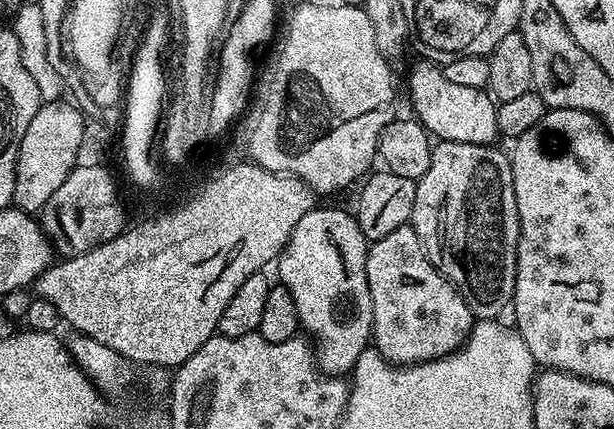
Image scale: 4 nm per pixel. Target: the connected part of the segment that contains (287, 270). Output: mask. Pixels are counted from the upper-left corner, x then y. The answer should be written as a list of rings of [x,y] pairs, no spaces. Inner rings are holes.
[[[311,208],[294,226],[288,245],[278,257],[280,264],[279,283],[285,284],[298,306],[298,318],[301,329],[316,339],[314,359],[320,365],[321,372],[329,376],[344,376],[355,368],[362,350],[370,346],[372,339],[372,303],[370,286],[366,282],[366,258],[369,241],[365,240],[351,211],[343,212],[340,208]]]

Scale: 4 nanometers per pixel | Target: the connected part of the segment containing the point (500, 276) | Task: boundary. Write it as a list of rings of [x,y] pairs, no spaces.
[[[449,140],[439,141],[432,150],[430,170],[426,170],[426,174],[422,174],[422,178],[416,181],[414,210],[412,211],[410,223],[422,242],[424,253],[428,255],[429,262],[464,295],[464,299],[468,301],[472,315],[476,320],[494,320],[503,317],[505,315],[503,312],[507,313],[509,311],[512,296],[516,293],[516,247],[520,237],[520,223],[518,222],[518,206],[514,198],[512,161],[507,151],[503,152],[500,146],[493,146],[491,144],[450,142]]]

